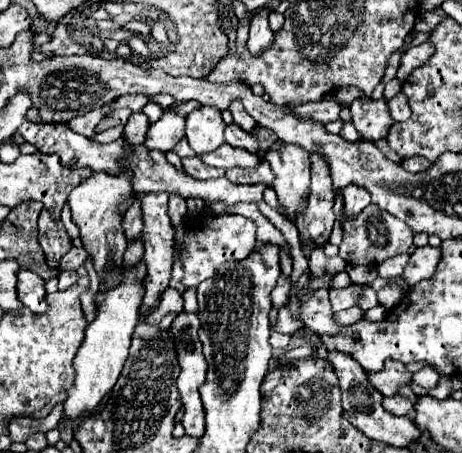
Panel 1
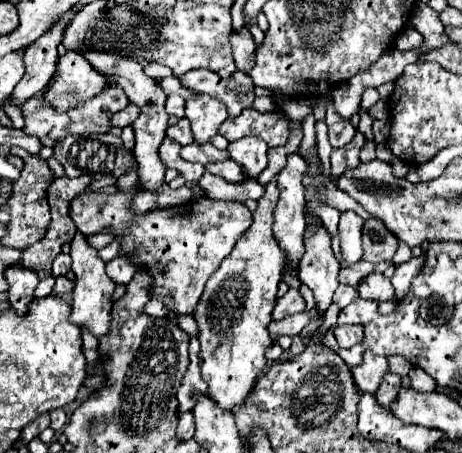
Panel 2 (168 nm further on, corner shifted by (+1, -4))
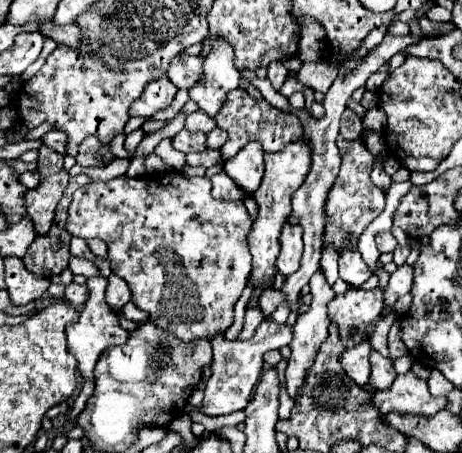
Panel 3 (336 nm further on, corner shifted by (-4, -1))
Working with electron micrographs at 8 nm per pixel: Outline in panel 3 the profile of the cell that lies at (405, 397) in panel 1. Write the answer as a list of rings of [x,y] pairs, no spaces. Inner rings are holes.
[[[371,349],[371,353],[369,353],[369,363],[371,363],[369,385],[373,389],[385,389],[397,377],[397,373],[393,369],[393,361],[383,357],[383,355],[379,355],[375,349]]]

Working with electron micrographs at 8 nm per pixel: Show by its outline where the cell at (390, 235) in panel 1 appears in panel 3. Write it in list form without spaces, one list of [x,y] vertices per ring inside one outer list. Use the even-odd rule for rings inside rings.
[[[383,231],[383,233],[377,233],[377,249],[379,253],[393,253],[393,249],[397,247],[397,239],[389,233],[389,231]]]

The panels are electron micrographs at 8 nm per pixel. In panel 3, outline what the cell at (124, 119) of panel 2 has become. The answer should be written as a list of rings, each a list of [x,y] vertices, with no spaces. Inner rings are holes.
[[[161,77],[145,87],[143,95],[131,105],[129,115],[139,115],[139,117],[149,119],[153,113],[167,109],[171,105],[175,93],[177,93],[177,87],[171,83],[171,79]]]

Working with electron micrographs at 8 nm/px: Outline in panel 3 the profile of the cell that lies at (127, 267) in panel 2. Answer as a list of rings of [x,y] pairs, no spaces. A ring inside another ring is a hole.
[[[109,275],[107,281],[109,281],[109,285],[105,291],[105,297],[107,297],[111,311],[117,315],[117,313],[121,313],[123,305],[129,301],[129,285],[117,275]]]

